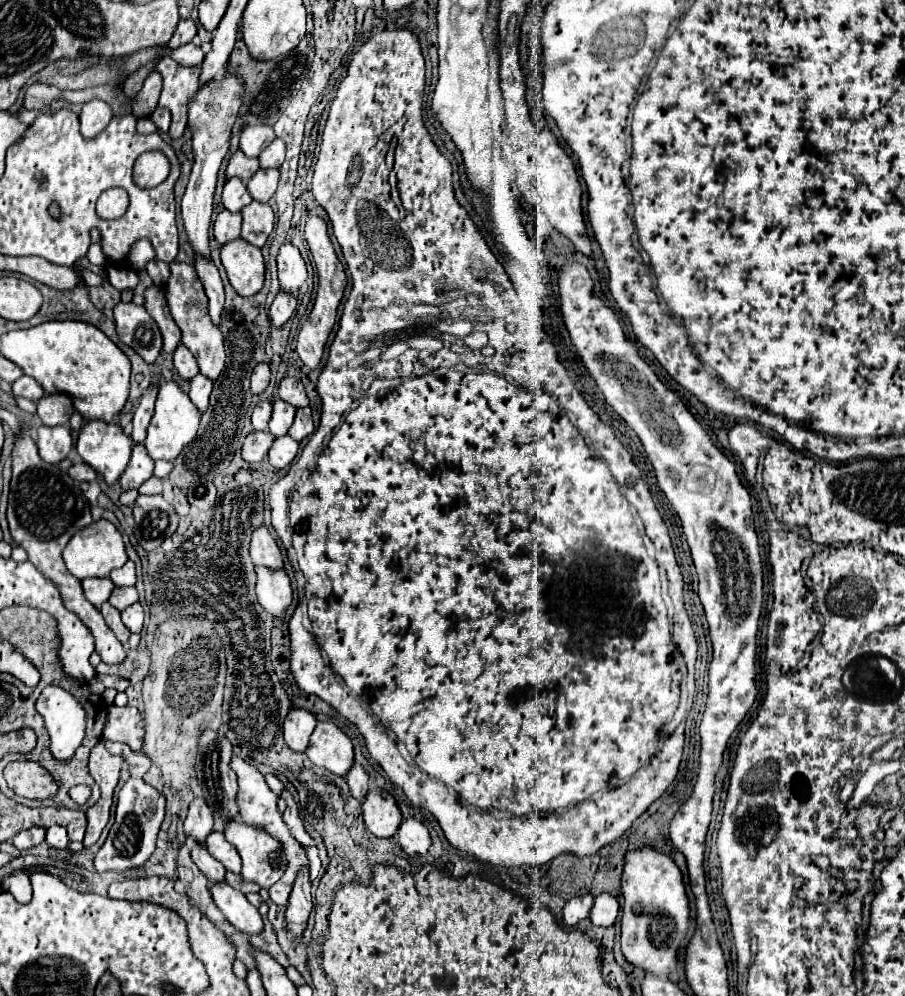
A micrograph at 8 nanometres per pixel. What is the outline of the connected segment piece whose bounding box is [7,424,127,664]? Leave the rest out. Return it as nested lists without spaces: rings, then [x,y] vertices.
[[[21,426],[15,446],[11,452],[13,458],[13,478],[11,478],[11,492],[9,492],[9,506],[7,506],[7,520],[9,520],[9,530],[21,548],[27,550],[29,560],[45,574],[59,584],[59,590],[63,590],[63,602],[67,608],[71,608],[75,614],[81,616],[81,620],[91,628],[95,636],[95,650],[101,656],[105,664],[121,664],[127,656],[125,646],[117,640],[117,636],[107,628],[101,612],[89,604],[89,600],[83,594],[81,580],[77,580],[67,568],[61,558],[63,548],[71,540],[71,536],[89,526],[93,522],[89,502],[83,494],[81,502],[81,488],[79,484],[69,478],[67,472],[59,470],[59,466],[47,464],[39,458],[37,454],[37,444],[29,436],[29,426]]]

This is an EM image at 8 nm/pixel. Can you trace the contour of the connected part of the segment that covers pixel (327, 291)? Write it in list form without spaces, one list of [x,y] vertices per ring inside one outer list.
[[[311,216],[305,224],[305,240],[309,244],[309,250],[313,254],[313,262],[317,266],[317,276],[319,276],[319,288],[317,288],[317,298],[315,298],[315,306],[313,312],[309,316],[309,320],[303,324],[299,336],[297,336],[297,354],[299,358],[305,362],[305,366],[309,366],[311,370],[319,366],[323,352],[325,352],[325,344],[327,338],[335,326],[335,318],[337,318],[337,308],[341,304],[345,286],[347,286],[347,276],[343,270],[343,264],[339,262],[335,248],[331,244],[331,238],[327,234],[327,222],[319,216]]]

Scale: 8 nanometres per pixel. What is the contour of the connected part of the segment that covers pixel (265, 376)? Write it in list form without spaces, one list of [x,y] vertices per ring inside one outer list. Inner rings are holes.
[[[257,364],[255,370],[253,370],[253,376],[251,376],[251,392],[253,394],[261,394],[267,384],[271,380],[271,370],[269,370],[269,364]]]

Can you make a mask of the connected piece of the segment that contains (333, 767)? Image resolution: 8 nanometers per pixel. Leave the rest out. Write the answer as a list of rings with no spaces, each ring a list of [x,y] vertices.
[[[317,722],[305,754],[315,766],[327,768],[337,776],[347,776],[353,766],[353,744],[333,722]]]

